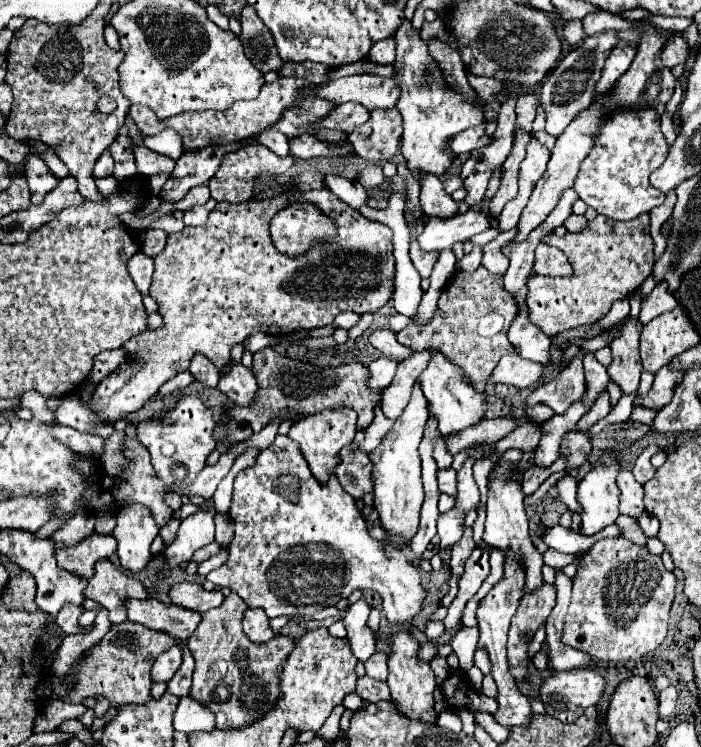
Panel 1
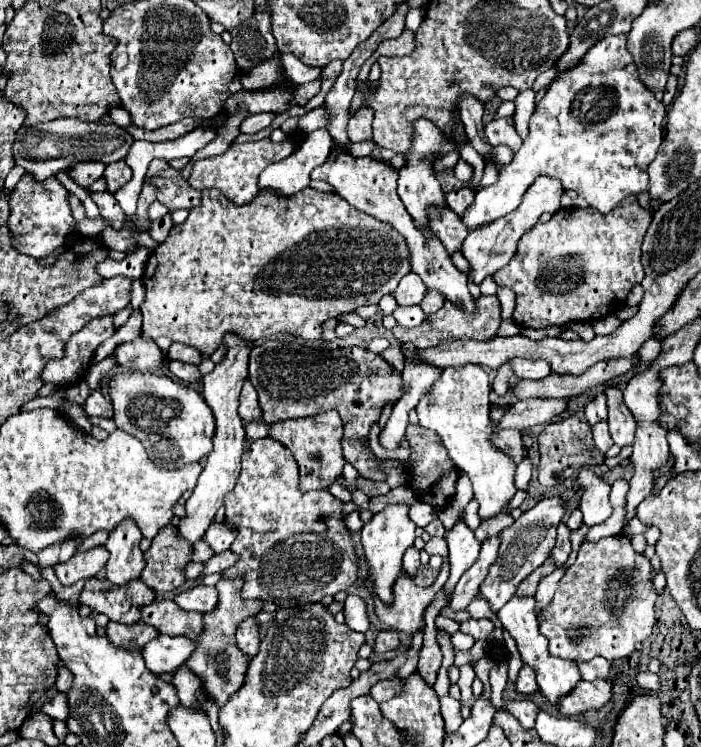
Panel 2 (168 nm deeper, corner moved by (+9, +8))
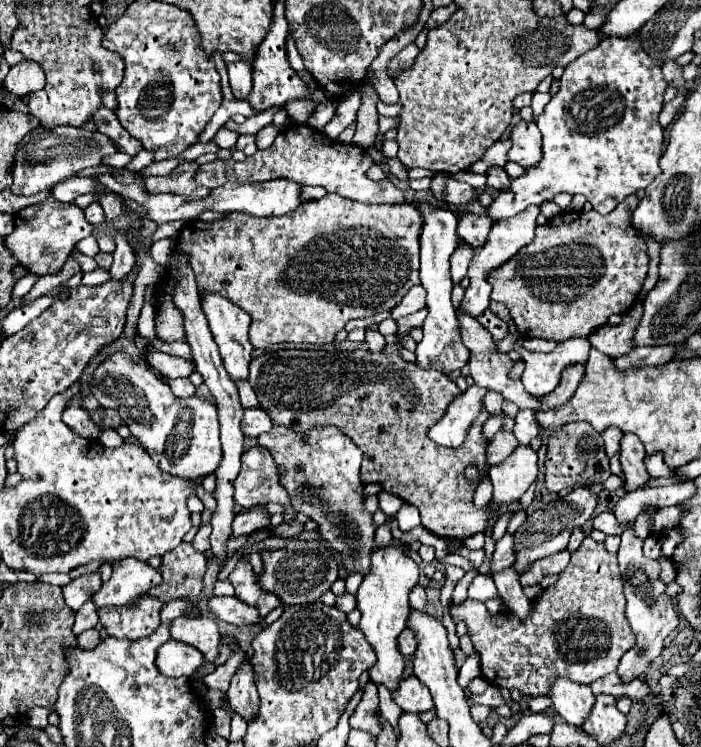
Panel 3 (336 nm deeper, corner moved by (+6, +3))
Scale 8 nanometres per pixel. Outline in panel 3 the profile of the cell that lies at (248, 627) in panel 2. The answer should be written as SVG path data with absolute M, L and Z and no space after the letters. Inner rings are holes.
M245 661L243 667L235 673L231 687L227 689L227 697L231 703L231 709L241 715L247 723L251 723L259 713L259 695L253 685L253 671L249 669L249 663Z

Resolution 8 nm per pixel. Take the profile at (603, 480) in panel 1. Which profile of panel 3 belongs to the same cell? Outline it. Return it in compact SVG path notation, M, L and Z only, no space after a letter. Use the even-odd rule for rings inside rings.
M605 511L605 513L597 515L593 519L593 527L599 529L599 531L603 531L605 535L621 535L621 527L615 521L615 515L611 511Z

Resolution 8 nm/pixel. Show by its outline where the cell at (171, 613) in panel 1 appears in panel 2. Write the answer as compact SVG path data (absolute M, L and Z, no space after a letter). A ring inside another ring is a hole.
M158 600L140 608L142 622L168 636L186 636L194 640L202 628L202 614L186 612L172 600Z

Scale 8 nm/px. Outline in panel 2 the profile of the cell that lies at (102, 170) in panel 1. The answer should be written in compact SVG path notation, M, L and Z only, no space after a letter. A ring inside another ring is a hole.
M86 160L86 162L78 162L74 164L74 168L70 170L70 176L74 178L74 182L82 188L90 186L96 178L100 178L104 174L106 164L96 162L96 160Z

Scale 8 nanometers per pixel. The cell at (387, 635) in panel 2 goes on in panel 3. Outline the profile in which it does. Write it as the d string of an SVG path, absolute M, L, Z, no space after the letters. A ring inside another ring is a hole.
M405 629L405 633L401 633L399 637L399 649L405 657L413 655L415 649L417 649L417 639L415 639L415 633L411 629Z

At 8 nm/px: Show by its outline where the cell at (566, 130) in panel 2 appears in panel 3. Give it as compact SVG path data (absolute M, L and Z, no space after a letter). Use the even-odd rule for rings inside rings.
M603 37L597 49L591 49L585 57L567 65L559 93L547 103L537 119L537 127L543 135L543 159L535 169L527 169L523 177L511 179L509 193L499 193L487 209L489 217L493 221L513 217L529 205L541 205L543 201L553 199L557 193L581 193L595 211L607 215L621 199L645 189L659 175L659 157L663 153L663 129L657 117L663 107L667 81L661 73L661 65L663 61L649 57L635 37Z

